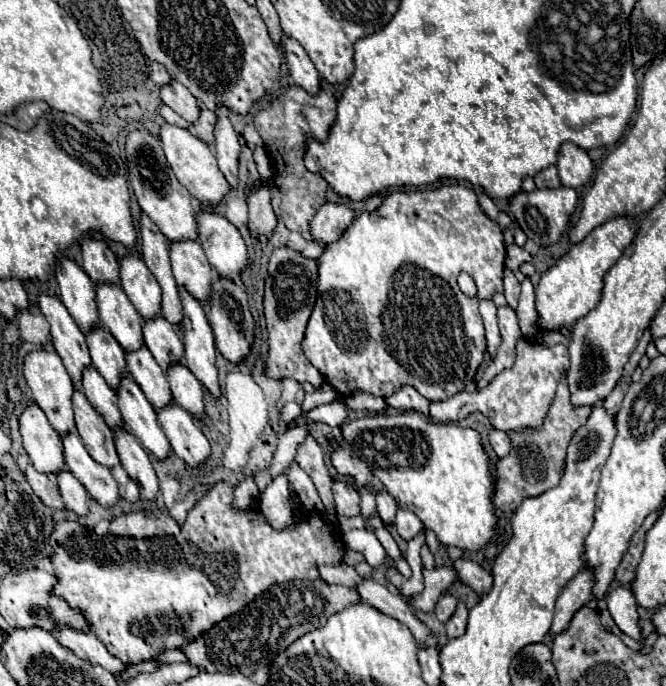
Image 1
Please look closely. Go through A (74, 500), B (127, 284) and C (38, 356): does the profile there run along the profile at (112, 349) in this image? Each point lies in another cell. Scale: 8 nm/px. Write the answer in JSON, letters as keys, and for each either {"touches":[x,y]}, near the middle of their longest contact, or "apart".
{"A":"apart","B":"apart","C":"apart"}

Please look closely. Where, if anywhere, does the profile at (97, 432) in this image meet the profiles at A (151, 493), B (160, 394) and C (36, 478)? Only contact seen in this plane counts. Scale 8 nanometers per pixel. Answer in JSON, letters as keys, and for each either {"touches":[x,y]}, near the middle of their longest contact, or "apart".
{"A":{"touches":[115,448]},"B":"apart","C":"apart"}

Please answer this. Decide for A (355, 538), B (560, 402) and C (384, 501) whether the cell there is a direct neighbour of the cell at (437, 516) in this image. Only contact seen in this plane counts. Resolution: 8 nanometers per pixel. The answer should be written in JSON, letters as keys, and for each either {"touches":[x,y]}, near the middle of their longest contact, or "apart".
{"A":"apart","B":{"touches":[495,487]},"C":{"touches":[389,494]}}

